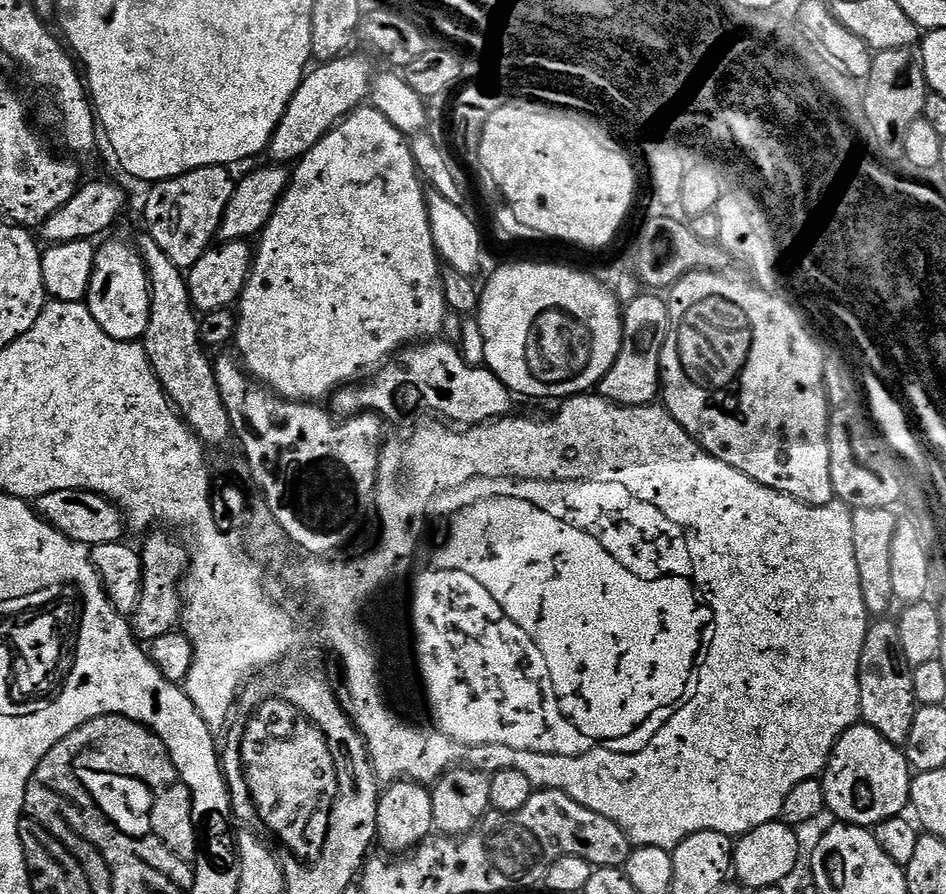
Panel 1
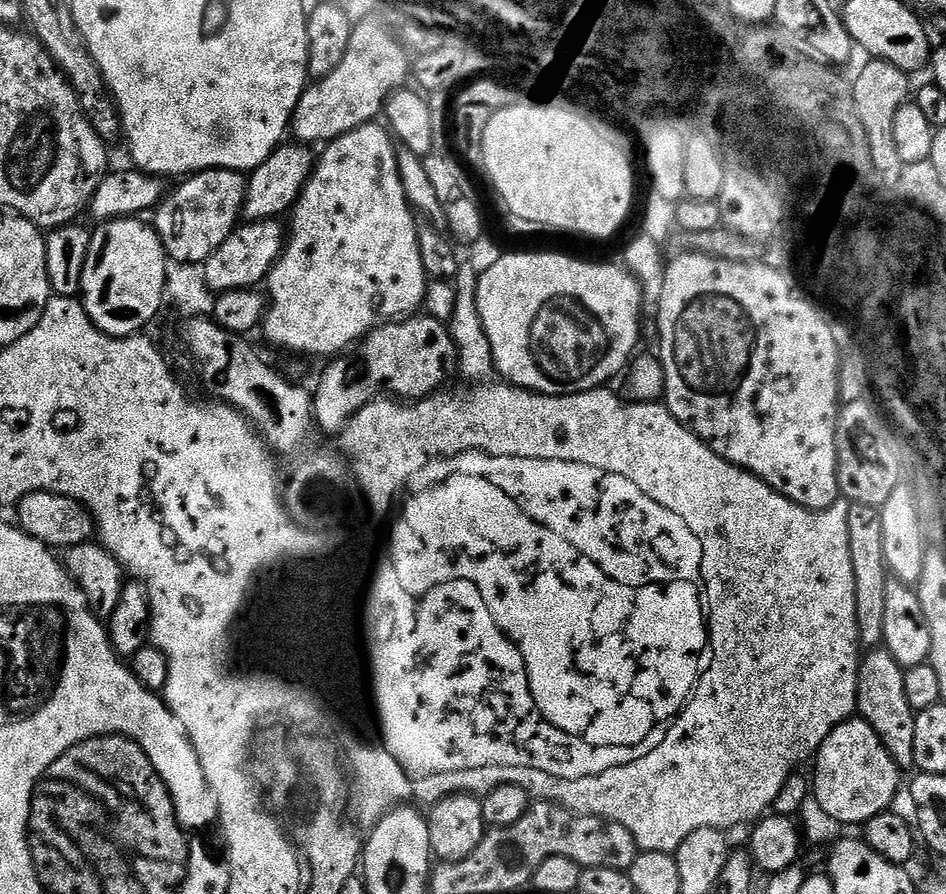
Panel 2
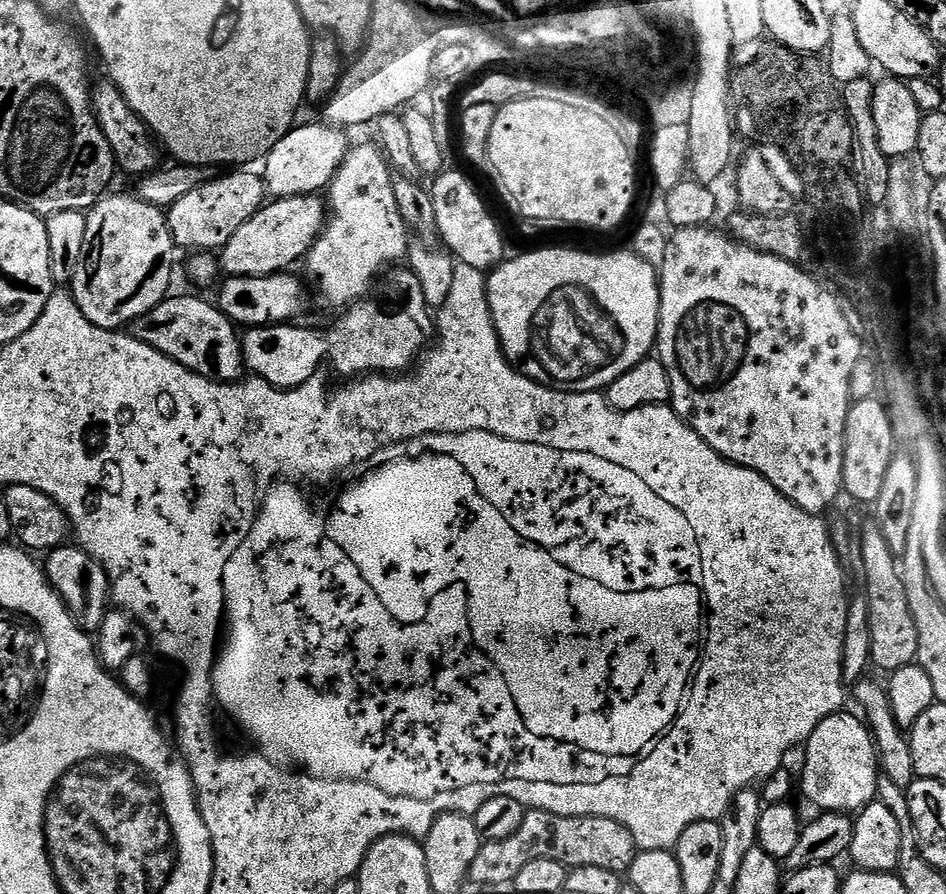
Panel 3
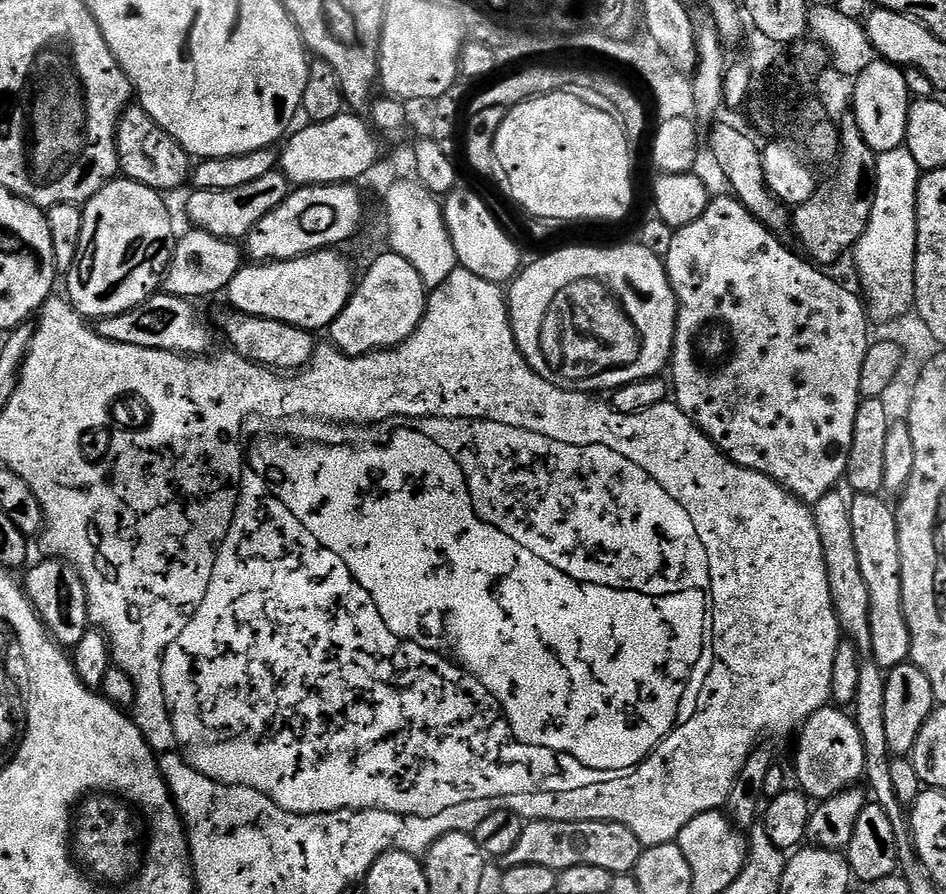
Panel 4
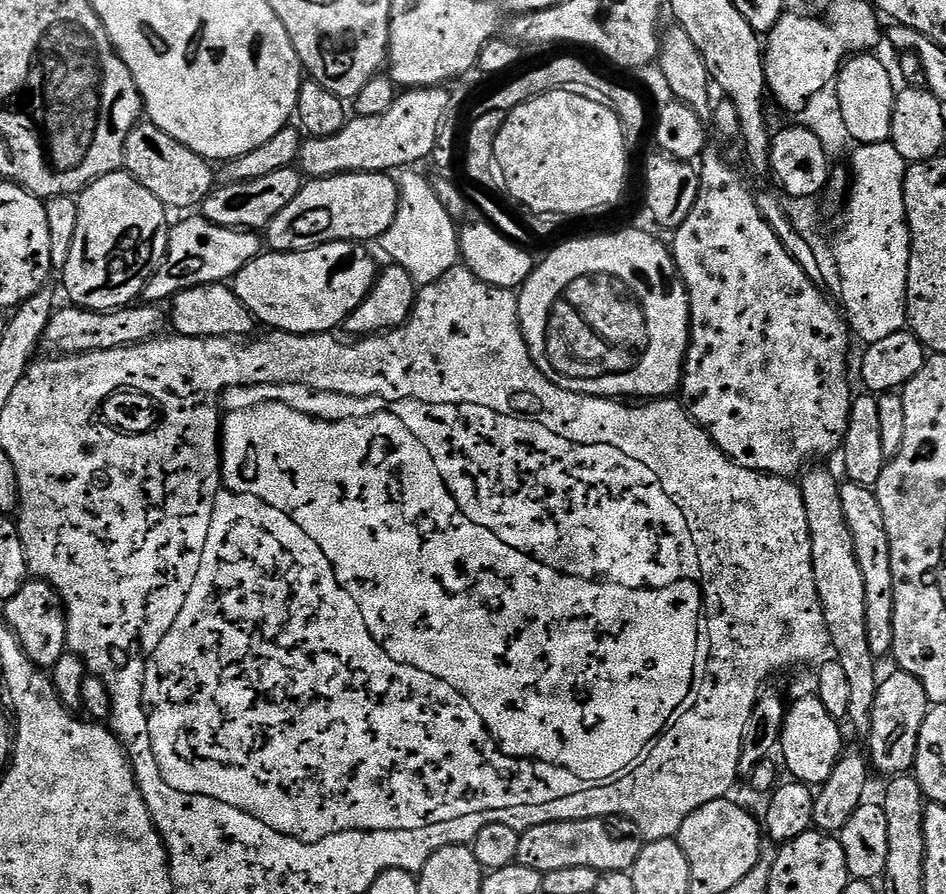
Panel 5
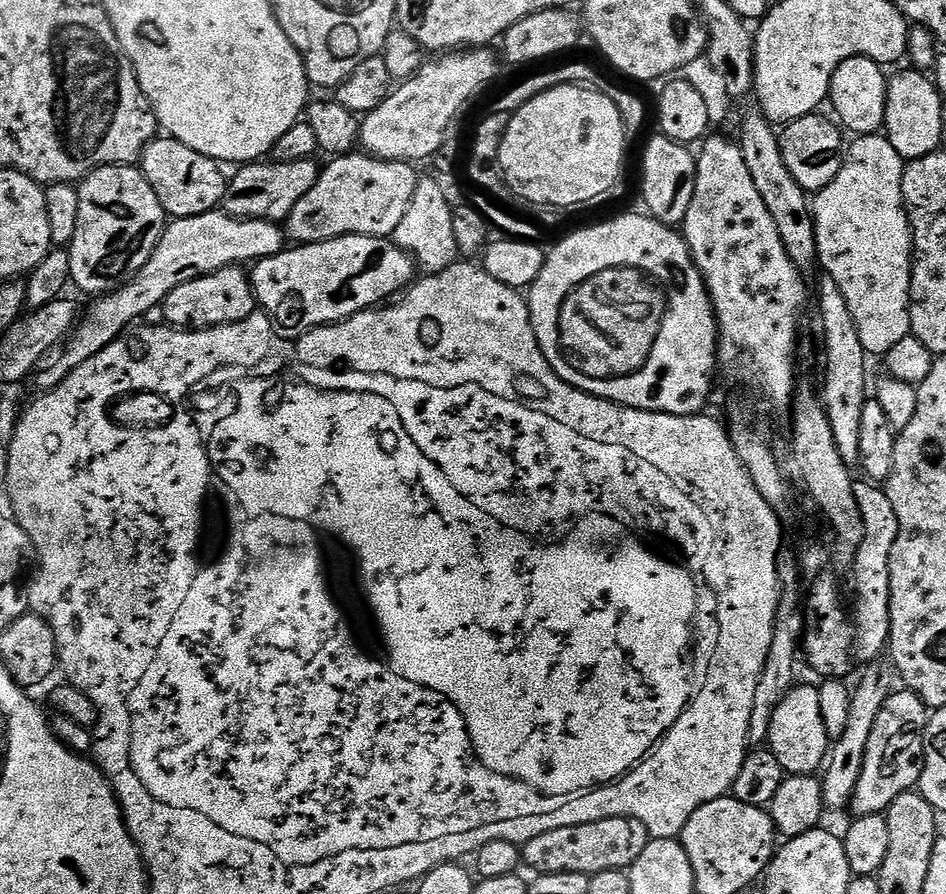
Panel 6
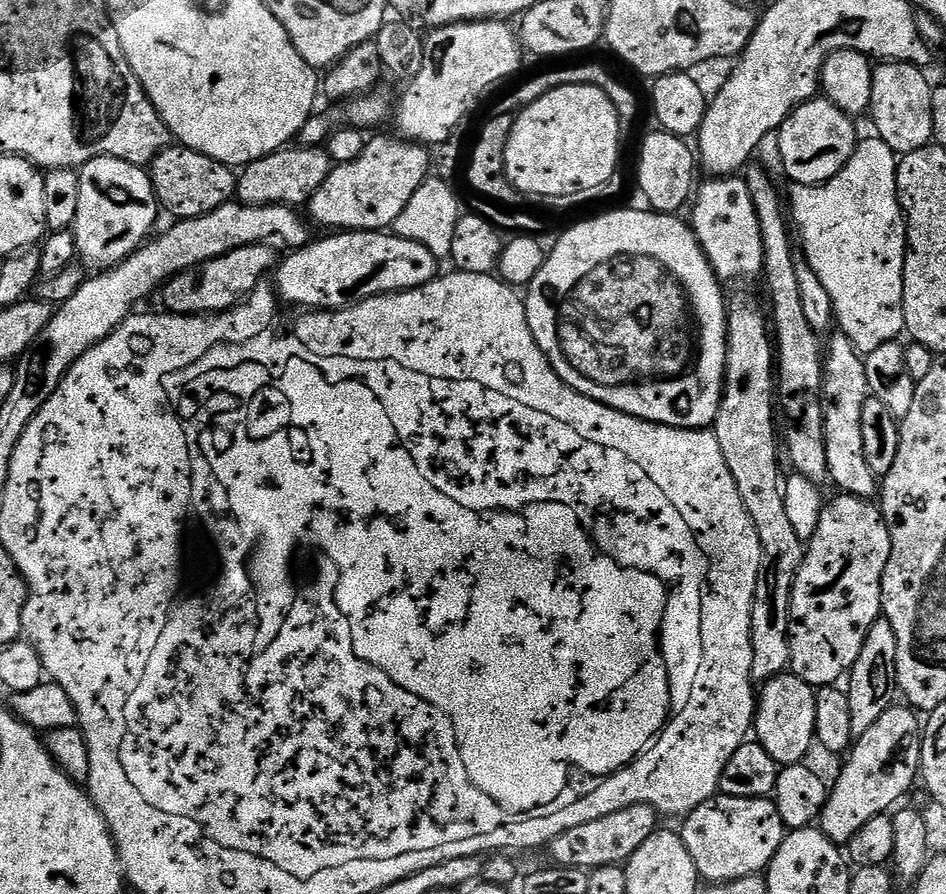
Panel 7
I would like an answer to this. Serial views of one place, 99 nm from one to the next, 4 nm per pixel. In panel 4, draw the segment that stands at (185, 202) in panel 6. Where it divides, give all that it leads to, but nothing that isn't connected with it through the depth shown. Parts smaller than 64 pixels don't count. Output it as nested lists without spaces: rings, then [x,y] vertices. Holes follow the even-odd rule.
[[[129,106],[120,115],[116,127],[116,153],[120,172],[127,179],[142,186],[150,186],[161,194],[169,194],[168,192],[174,191],[175,188],[187,185],[194,167],[188,151],[171,134],[162,130],[162,126],[158,126],[158,122],[150,118],[147,110],[139,106]]]

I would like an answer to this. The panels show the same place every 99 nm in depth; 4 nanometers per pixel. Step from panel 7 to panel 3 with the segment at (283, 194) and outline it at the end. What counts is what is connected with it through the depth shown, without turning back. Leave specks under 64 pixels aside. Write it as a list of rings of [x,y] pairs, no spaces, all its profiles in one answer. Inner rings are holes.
[[[232,170],[229,176],[222,176],[199,184],[190,194],[178,198],[172,208],[167,209],[170,234],[174,238],[177,249],[189,248],[192,254],[212,254],[226,246],[230,237],[245,222],[250,222],[254,214],[266,203],[264,177],[259,171]]]

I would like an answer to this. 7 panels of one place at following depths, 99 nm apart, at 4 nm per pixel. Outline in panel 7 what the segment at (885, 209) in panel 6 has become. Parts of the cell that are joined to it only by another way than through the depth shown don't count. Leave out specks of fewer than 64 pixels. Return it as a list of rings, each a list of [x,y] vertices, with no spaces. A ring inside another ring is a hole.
[[[879,138],[871,139],[861,139],[857,143],[850,162],[846,162],[846,166],[842,170],[838,170],[838,174],[834,174],[834,178],[830,178],[824,184],[792,184],[790,188],[792,193],[786,196],[786,204],[790,209],[790,224],[798,237],[799,251],[800,248],[804,251],[801,252],[802,259],[808,263],[810,270],[814,270],[814,274],[818,274],[823,289],[826,290],[826,294],[830,294],[830,302],[834,306],[834,314],[836,315],[835,323],[838,325],[839,331],[844,332],[846,338],[850,338],[850,342],[854,342],[854,346],[863,357],[878,350],[878,346],[899,341],[900,335],[903,337],[906,332],[904,326],[904,259],[908,249],[908,226],[904,223],[904,211],[900,208],[900,199],[896,189],[898,156],[897,153],[890,150],[890,146],[886,146],[886,142],[882,142]]]

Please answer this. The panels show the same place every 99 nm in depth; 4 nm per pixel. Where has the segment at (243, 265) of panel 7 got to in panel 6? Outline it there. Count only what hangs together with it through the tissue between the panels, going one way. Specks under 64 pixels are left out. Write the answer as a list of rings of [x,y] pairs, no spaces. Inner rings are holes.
[[[233,266],[214,270],[214,274],[187,280],[182,282],[182,286],[170,290],[170,294],[166,294],[162,305],[163,323],[185,330],[213,328],[223,324],[242,322],[250,318],[250,314],[257,311],[257,308],[256,295],[252,289],[249,273],[243,267]]]

